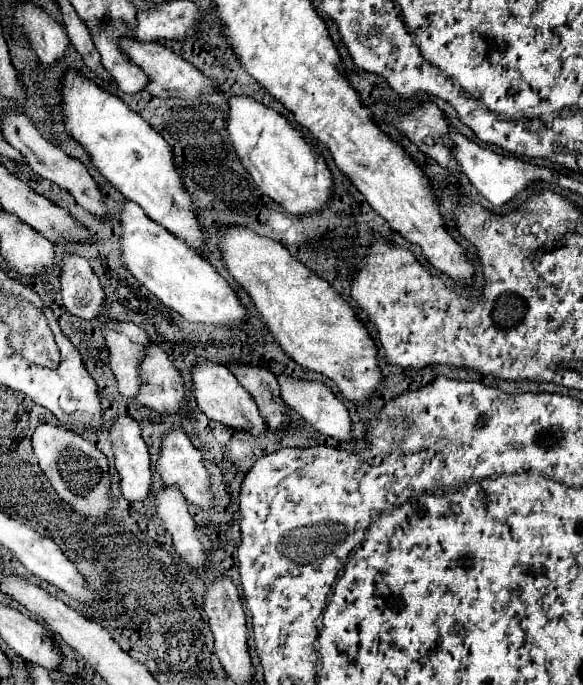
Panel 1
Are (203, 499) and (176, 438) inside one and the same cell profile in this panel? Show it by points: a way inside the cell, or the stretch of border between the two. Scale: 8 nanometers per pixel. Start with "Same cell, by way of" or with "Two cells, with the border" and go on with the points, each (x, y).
Same cell, by way of (190, 461)

